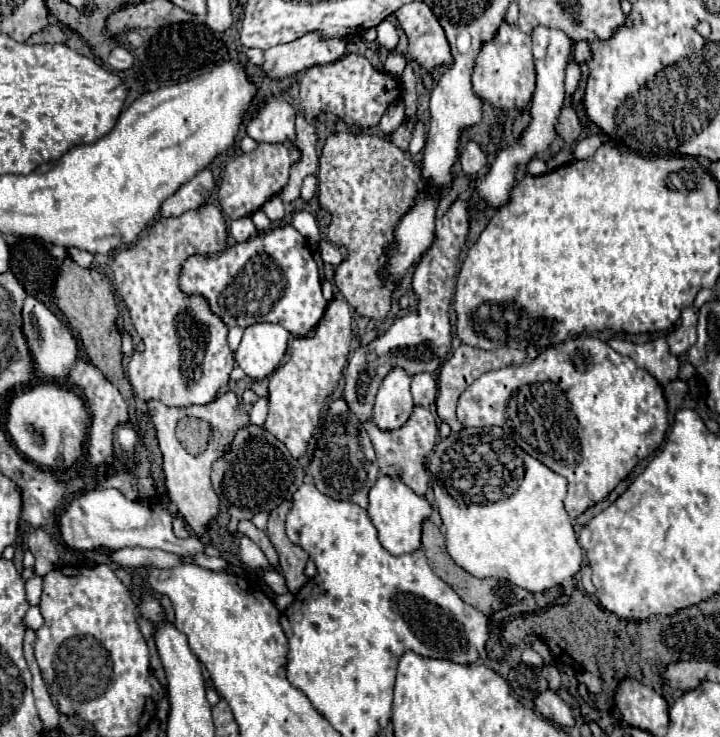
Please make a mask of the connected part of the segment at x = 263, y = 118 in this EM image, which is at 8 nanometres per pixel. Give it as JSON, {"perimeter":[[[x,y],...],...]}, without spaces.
{"perimeter":[[[269,98],[247,124],[247,134],[257,142],[295,140],[295,110],[283,98]]]}

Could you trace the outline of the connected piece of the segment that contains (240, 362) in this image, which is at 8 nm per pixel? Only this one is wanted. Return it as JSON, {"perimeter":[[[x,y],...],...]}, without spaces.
{"perimeter":[[[253,324],[245,328],[243,340],[234,353],[237,366],[253,380],[263,380],[283,360],[289,332],[281,324]]]}

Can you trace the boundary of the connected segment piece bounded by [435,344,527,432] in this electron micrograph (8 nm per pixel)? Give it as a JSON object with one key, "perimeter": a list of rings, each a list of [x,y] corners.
{"perimeter":[[[461,344],[453,356],[449,360],[443,362],[441,372],[439,372],[439,392],[437,392],[437,416],[447,422],[451,426],[453,432],[459,432],[463,426],[455,416],[455,406],[457,400],[461,396],[461,392],[473,384],[473,380],[477,380],[481,374],[489,372],[489,370],[497,370],[503,366],[519,366],[525,362],[525,354],[521,350],[513,350],[513,348],[497,348],[497,350],[479,350],[479,348],[469,348],[467,344]]]}

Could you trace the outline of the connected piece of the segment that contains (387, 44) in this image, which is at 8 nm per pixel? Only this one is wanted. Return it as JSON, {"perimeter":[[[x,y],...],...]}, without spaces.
{"perimeter":[[[383,20],[375,30],[377,30],[377,42],[387,50],[395,50],[395,46],[399,42],[399,34],[397,34],[395,26],[389,20]]]}

